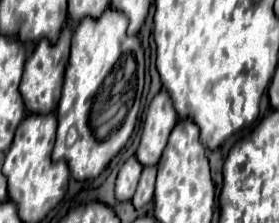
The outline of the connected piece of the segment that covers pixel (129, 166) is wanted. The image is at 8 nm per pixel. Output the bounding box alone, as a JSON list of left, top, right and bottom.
[115,157,143,203]

